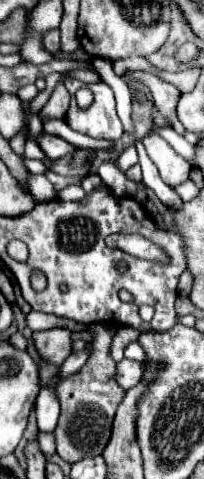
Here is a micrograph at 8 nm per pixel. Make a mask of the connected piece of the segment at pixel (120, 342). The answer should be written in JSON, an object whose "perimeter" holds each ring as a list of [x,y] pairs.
{"perimeter":[[[120,327],[120,329],[116,331],[116,335],[114,335],[114,339],[112,339],[112,347],[110,347],[112,359],[114,359],[114,361],[120,361],[126,345],[132,343],[132,341],[136,341],[138,335],[140,335],[140,333],[134,331],[134,329],[130,329],[130,327]]]}

